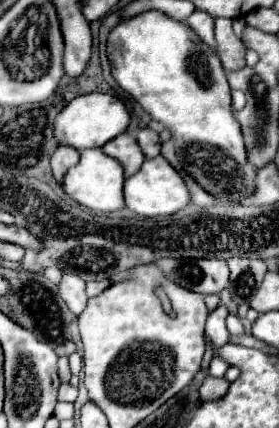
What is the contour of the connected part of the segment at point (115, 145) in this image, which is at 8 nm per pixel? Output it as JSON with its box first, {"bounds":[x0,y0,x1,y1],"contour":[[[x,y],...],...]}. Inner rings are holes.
{"bounds":[102,133,144,177],"contour":[[[122,133],[122,135],[114,137],[112,141],[108,141],[102,147],[102,151],[122,165],[126,177],[134,175],[140,169],[140,165],[144,163],[144,155],[138,149],[138,143],[134,141],[134,137],[130,133]]]}

